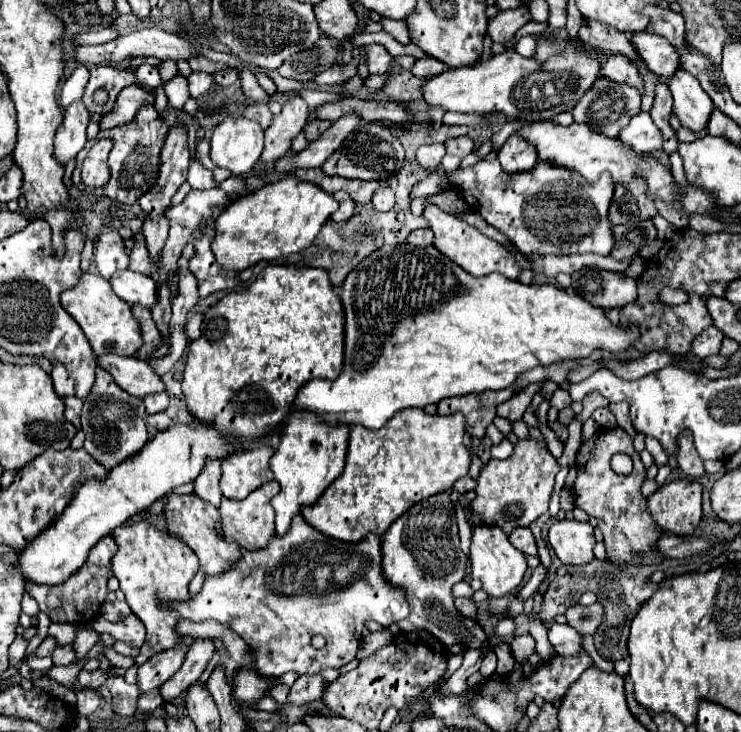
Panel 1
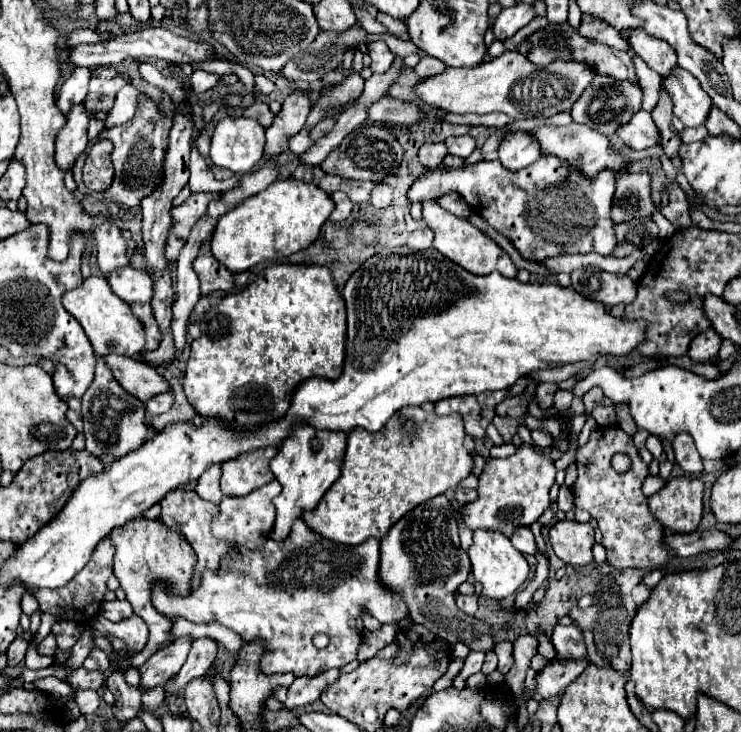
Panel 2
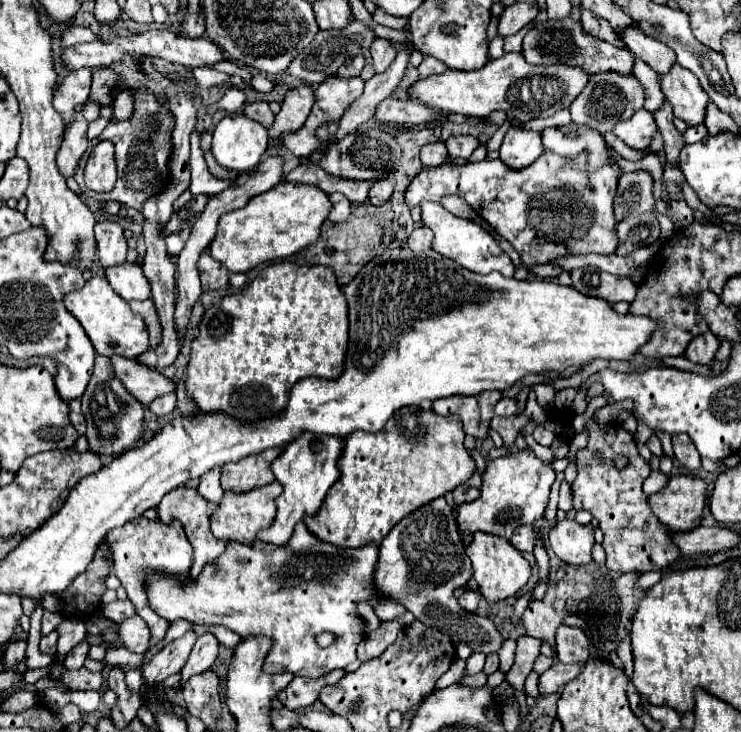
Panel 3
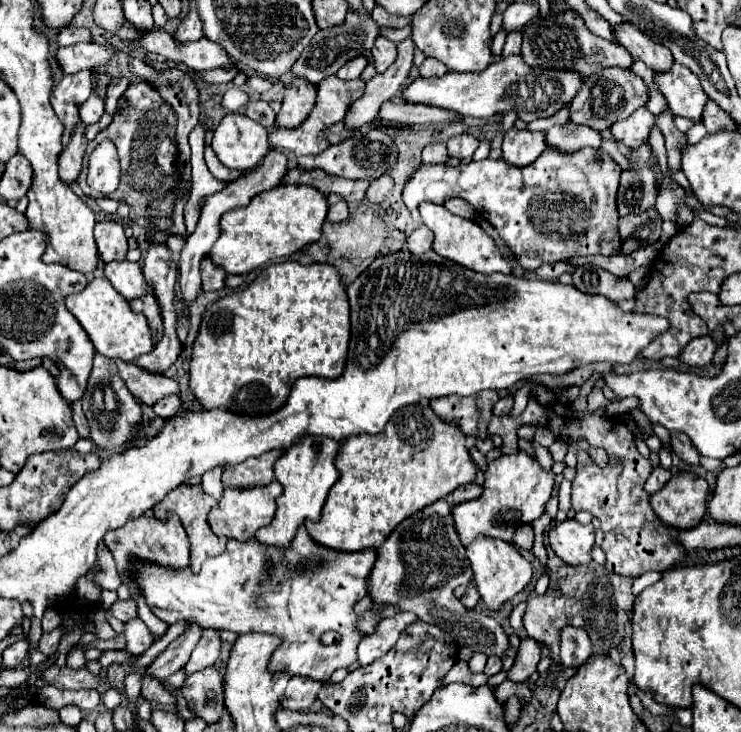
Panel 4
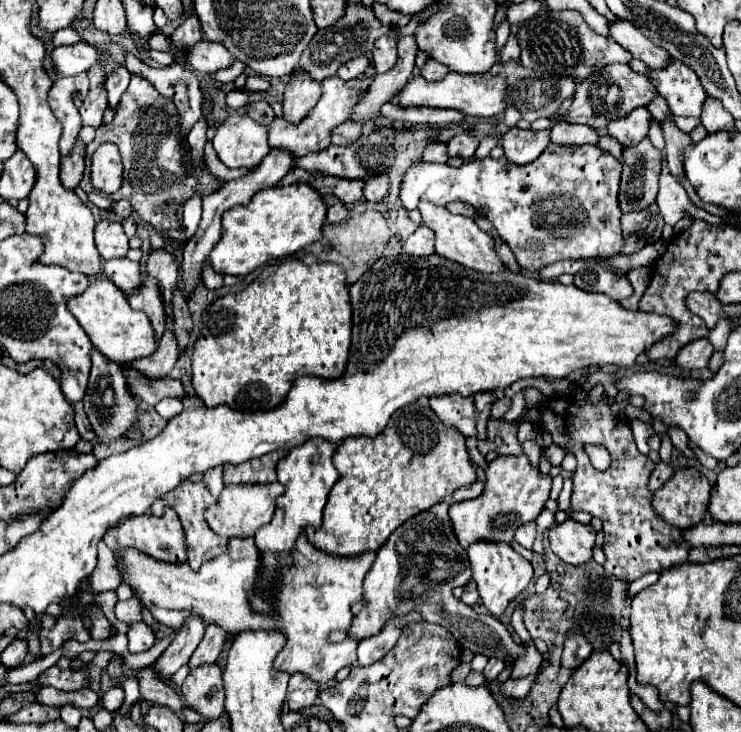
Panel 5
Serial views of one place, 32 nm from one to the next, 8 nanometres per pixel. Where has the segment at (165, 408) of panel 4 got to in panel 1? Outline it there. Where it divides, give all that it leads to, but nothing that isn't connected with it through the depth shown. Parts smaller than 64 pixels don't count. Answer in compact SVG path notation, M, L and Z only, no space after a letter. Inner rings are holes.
M156 392L156 394L150 394L150 396L144 396L144 406L146 406L148 414L162 412L168 406L168 394L166 392Z

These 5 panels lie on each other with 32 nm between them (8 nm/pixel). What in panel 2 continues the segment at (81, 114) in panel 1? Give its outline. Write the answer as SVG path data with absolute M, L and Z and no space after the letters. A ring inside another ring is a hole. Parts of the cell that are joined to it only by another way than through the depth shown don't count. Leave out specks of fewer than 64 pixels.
M74 104L66 114L66 124L56 136L56 162L62 170L68 170L78 154L86 148L88 122L90 118L84 104Z

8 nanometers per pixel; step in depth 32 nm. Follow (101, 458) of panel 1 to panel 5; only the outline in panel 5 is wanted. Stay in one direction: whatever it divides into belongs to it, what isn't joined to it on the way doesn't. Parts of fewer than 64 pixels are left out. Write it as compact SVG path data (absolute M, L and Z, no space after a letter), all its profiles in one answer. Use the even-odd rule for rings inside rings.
M96 350L92 352L92 372L90 372L90 380L88 380L88 388L86 388L82 404L92 424L92 430L96 434L96 440L94 440L96 444L112 444L116 440L126 438L128 430L138 420L138 404L134 396L128 392L120 366Z

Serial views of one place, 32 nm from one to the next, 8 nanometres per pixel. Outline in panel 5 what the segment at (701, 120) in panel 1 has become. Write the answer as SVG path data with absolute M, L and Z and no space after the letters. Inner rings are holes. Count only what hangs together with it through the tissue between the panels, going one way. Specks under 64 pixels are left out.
M672 60L664 70L652 70L650 80L658 94L666 98L674 116L700 118L702 106L708 96L692 68Z

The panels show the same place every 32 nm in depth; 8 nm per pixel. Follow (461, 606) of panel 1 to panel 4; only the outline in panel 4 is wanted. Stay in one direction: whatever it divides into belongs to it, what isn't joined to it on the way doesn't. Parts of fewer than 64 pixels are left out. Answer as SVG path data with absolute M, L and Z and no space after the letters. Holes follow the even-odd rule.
M470 584L470 586L466 588L466 592L464 592L464 596L460 598L460 602L462 602L468 610L474 610L476 604L478 604L478 600L480 600L480 594L478 594L478 590L476 590L474 584Z

